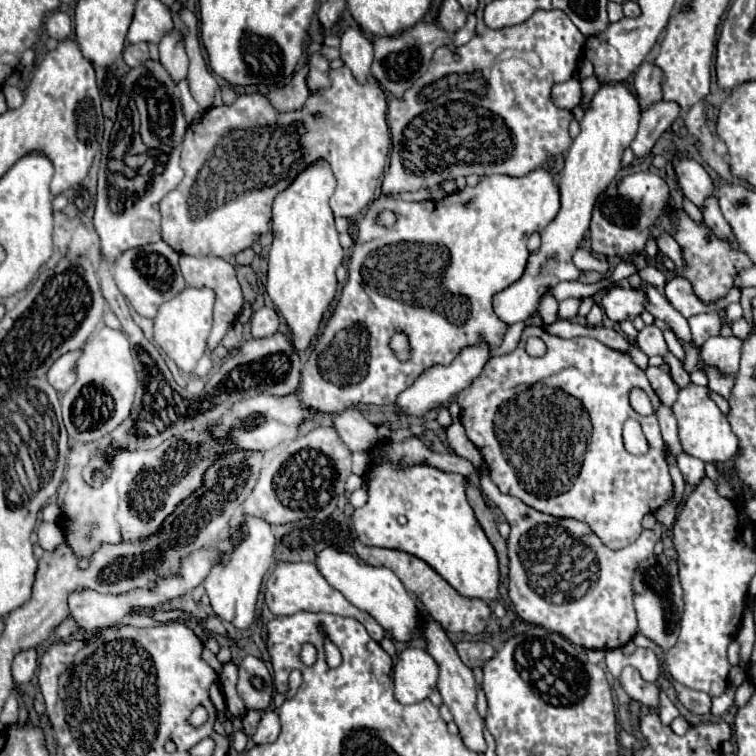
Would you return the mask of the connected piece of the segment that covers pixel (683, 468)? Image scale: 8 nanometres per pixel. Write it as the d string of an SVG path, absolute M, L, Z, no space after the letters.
M681 453L681 455L677 457L677 467L679 467L679 471L683 473L685 483L691 485L691 487L699 485L699 483L703 481L703 477L705 477L705 463L703 463L701 459L691 457L691 455Z

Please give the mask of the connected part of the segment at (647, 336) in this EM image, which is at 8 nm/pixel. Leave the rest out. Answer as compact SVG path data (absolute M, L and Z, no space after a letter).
M647 325L643 331L639 331L637 337L637 345L647 353L647 355L661 355L665 357L669 353L667 343L661 335L661 329L657 329L655 325Z

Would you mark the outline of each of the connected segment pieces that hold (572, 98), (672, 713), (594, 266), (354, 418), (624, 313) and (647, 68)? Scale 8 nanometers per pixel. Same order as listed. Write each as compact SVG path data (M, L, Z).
M571 77L569 81L563 81L553 87L553 101L561 109L573 109L581 101L581 83L579 79Z
M661 691L661 711L659 711L661 723L663 723L663 725L669 725L677 715L679 715L677 707L675 707L675 705L669 701L669 697Z
M578 248L575 257L573 257L575 265L581 269L581 271L599 271L599 273L607 273L609 265L607 261L599 261L587 250Z
M353 407L335 415L333 427L337 429L337 433L351 451L371 451L379 443L377 429L373 427L373 423L369 423Z
M611 287L599 301L607 317L615 323L625 319L633 321L637 315L645 311L643 303L645 303L645 295L641 295L641 291L631 287Z
M643 63L635 73L633 87L635 87L641 113L661 101L661 81L663 81L663 73L653 63Z

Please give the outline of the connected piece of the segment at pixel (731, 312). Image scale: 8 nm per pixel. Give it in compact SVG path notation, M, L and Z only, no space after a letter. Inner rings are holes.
M731 303L725 307L725 323L727 325L731 325L733 321L737 321L741 317L743 317L743 307L739 303Z

